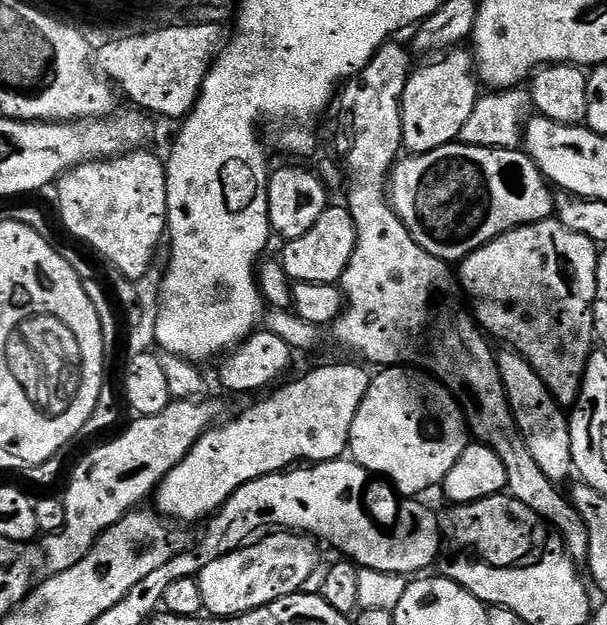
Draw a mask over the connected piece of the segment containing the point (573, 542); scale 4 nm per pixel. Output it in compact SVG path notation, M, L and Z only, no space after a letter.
M399 41L384 43L381 50L369 61L369 65L365 65L365 69L361 69L342 84L337 95L339 147L347 151L345 179L346 182L347 179L351 182L345 206L350 211L353 225L357 229L357 245L353 249L353 257L349 257L349 265L345 273L338 281L345 306L333 324L335 339L345 350L360 355L355 357L360 360L368 359L363 361L368 364L376 363L376 368L379 369L408 367L422 369L424 372L432 371L427 373L434 376L455 396L470 434L478 442L493 449L497 457L501 457L501 465L505 465L507 474L507 491L511 498L521 501L521 505L529 505L533 513L537 513L540 519L544 519L554 531L558 531L563 542L576 556L588 554L591 539L587 535L581 517L575 512L570 498L565 497L564 492L562 495L559 492L562 490L553 481L549 481L545 473L541 473L537 461L533 461L533 456L529 453L529 445L525 445L517 429L515 414L511 412L509 397L501 381L496 352L494 350L491 352L492 344L488 336L476 323L474 314L465 306L456 272L452 268L450 271L447 268L450 266L444 260L433 257L433 253L421 249L421 245L413 241L409 229L405 229L401 217L397 217L397 213L391 208L389 172L404 150L401 109L405 85L413 70L412 52L404 44L403 48L401 44L395 42Z

